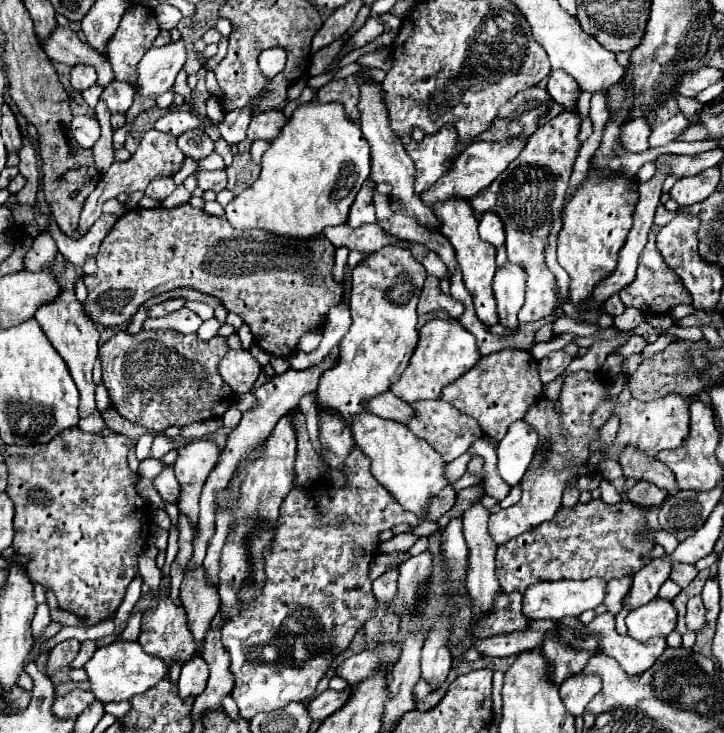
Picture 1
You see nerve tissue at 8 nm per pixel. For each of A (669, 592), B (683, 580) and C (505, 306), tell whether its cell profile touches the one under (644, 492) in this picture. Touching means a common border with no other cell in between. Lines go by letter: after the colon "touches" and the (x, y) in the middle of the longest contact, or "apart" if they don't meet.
A: apart
B: apart
C: apart

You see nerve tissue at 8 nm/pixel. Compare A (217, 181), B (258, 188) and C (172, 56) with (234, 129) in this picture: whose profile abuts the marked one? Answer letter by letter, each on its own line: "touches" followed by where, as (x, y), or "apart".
A: apart
B: apart
C: apart

